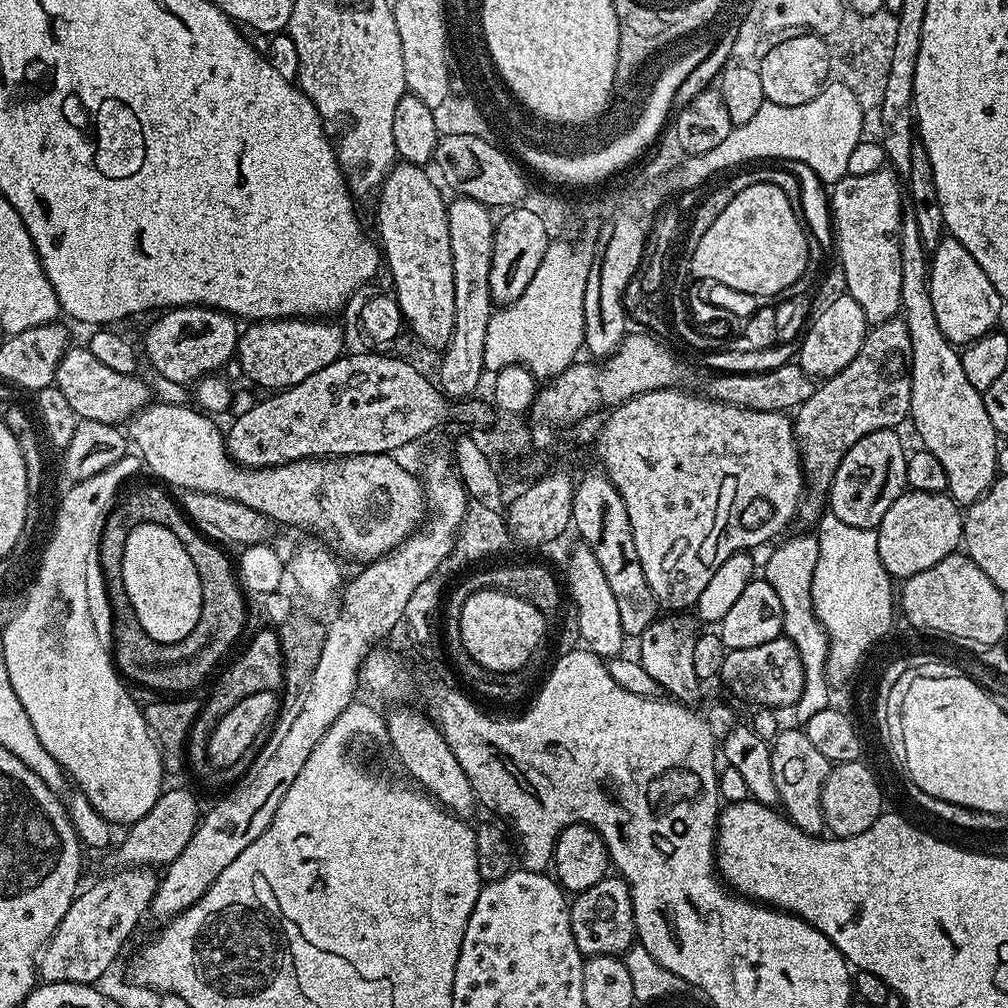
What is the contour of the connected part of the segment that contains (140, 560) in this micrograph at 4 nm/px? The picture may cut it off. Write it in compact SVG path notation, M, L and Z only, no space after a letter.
M145 522L130 530L122 554L122 582L134 606L132 616L150 638L173 644L184 640L198 626L202 614L200 569L190 562L187 544L166 526Z

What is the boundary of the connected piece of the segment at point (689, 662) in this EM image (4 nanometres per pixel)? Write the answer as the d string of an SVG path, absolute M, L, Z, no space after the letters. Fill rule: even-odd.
M667 613L657 617L654 623L638 637L638 659L650 677L677 703L697 707L703 700L702 681L696 676L693 667L694 645L700 633L697 619L687 613ZM698 625L698 626L697 626Z

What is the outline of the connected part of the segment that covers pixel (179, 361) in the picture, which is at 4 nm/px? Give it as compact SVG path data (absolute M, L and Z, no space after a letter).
M169 308L148 328L144 336L144 352L152 368L172 384L195 385L203 376L219 373L220 368L236 354L237 321L219 308Z

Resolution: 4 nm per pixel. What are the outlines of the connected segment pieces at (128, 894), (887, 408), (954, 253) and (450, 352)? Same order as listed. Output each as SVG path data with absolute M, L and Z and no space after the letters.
M124 866L77 895L66 918L49 938L38 957L38 976L44 982L74 982L95 985L120 956L124 943L152 907L158 876L148 866Z
M902 318L871 325L862 342L862 350L858 350L854 362L850 362L850 366L846 366L838 374L817 383L814 394L810 394L810 398L806 398L806 402L802 402L800 407L795 409L796 444L800 447L800 463L804 466L804 478L808 487L798 513L801 521L819 521L826 508L826 497L829 495L835 471L838 470L843 456L856 442L872 431L899 429L899 424L909 419L911 358L910 330Z
M950 234L941 239L939 246L934 249L928 265L928 285L930 286L930 302L934 302L934 318L938 318L940 333L951 344L967 346L978 338L987 336L997 327L1000 320L1000 295L994 290L990 278L970 258L970 250L962 246Z
M460 196L448 204L448 225L450 226L450 254L454 262L454 334L450 334L450 342L442 349L444 356L440 360L441 392L453 401L463 402L473 395L472 392L480 384L480 375L486 372L484 355L486 354L486 334L492 325L494 301L490 294L490 258L494 254L494 234L496 225L493 213L487 204L479 204L469 196Z

